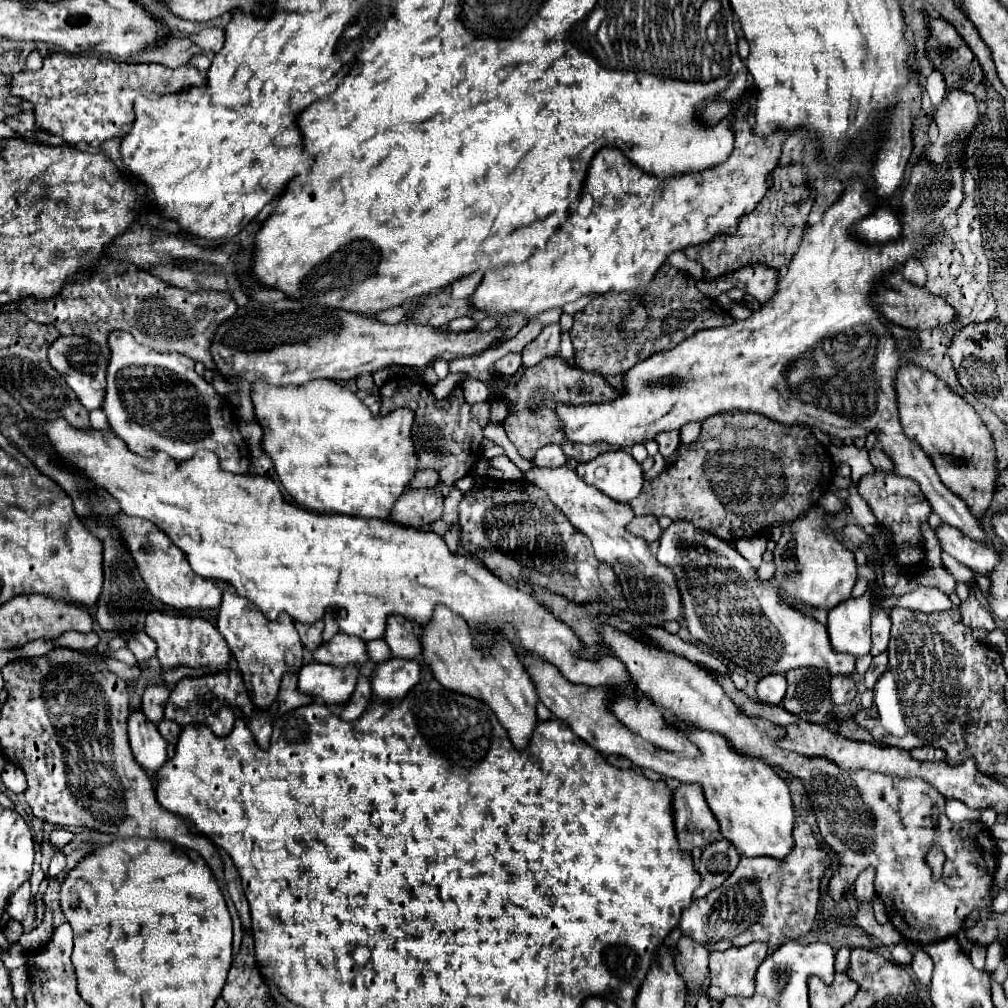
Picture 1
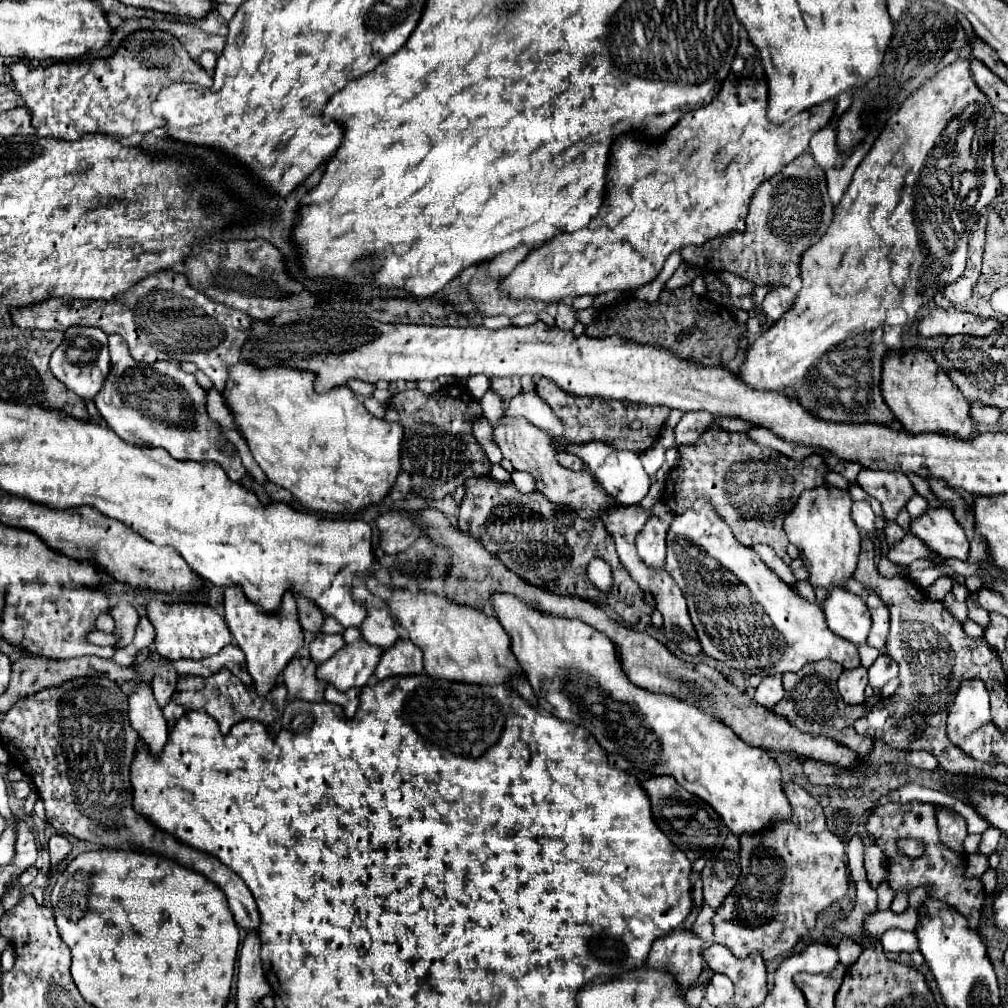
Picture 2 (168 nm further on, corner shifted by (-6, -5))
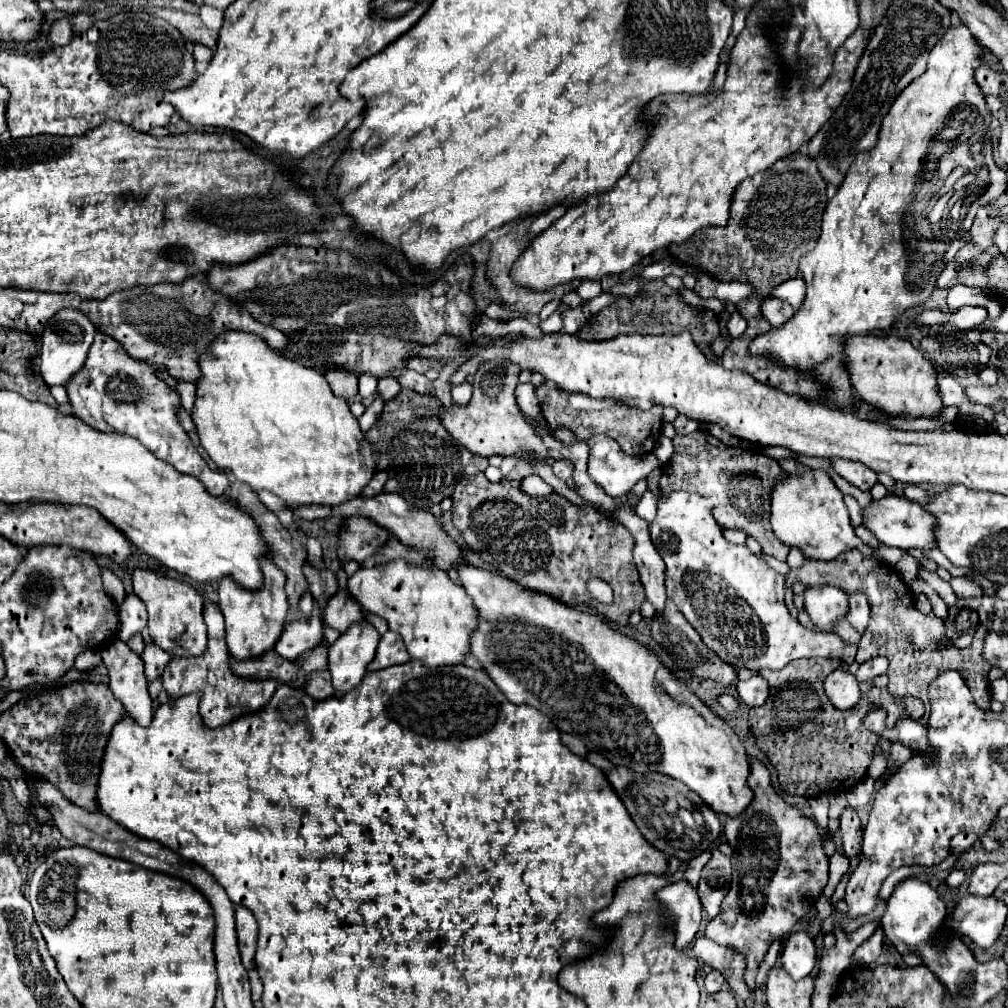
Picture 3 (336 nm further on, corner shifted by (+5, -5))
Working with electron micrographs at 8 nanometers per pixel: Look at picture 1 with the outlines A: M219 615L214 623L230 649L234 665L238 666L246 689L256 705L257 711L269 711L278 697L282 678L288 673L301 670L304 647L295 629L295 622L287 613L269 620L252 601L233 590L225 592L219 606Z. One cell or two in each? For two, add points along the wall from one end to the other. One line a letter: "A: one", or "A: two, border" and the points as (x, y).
A: one

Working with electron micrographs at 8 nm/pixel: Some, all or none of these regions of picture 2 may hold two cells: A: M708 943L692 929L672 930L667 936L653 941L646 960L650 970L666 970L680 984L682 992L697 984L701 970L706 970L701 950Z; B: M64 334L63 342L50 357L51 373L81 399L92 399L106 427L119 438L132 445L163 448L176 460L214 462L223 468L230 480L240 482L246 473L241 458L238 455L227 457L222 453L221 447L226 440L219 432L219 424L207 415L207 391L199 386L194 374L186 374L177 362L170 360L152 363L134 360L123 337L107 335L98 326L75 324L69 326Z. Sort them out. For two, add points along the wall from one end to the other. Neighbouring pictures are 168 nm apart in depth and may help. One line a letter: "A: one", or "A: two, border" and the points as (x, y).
A: one
B: two, border (108, 335), (109, 369), (102, 385), (91, 398)

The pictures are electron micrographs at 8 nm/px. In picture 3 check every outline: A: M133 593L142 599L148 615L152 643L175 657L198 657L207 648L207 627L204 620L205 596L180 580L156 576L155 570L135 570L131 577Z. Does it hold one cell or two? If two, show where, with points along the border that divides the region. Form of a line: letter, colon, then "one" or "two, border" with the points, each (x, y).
A: one

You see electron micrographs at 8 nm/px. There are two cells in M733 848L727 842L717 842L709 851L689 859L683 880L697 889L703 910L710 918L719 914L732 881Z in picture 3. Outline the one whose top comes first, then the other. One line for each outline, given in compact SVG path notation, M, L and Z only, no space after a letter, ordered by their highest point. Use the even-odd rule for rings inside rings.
M717 842L710 851L711 858L701 870L696 889L703 910L712 919L719 914L732 881L733 848L727 842Z
M711 851L702 852L702 854L694 859L689 859L688 866L684 872L683 880L688 881L692 887L697 887L701 870L711 858Z

